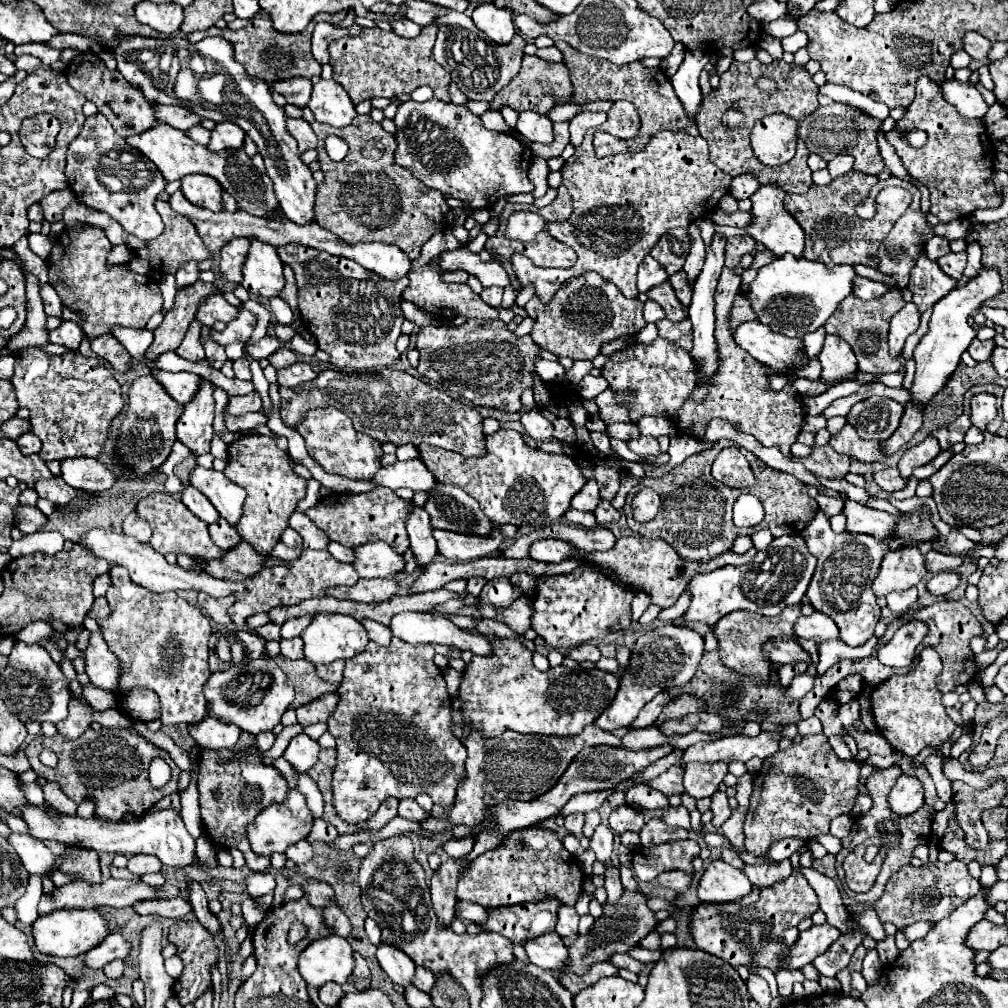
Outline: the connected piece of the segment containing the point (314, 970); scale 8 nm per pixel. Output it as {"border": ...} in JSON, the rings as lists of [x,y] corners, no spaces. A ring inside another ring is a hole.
{"border":[[[328,935],[320,941],[310,943],[300,953],[300,975],[306,983],[314,987],[322,987],[328,981],[344,985],[348,975],[352,975],[354,967],[354,951],[344,937]]]}

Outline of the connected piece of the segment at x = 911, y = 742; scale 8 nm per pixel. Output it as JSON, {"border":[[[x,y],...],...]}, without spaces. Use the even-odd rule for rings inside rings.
{"border":[[[924,649],[920,653],[918,667],[908,675],[894,675],[888,681],[880,683],[872,693],[872,713],[878,725],[878,731],[886,737],[886,741],[900,753],[910,757],[918,755],[924,747],[942,749],[944,741],[950,739],[956,725],[946,715],[942,705],[942,693],[936,689],[936,675],[942,671],[940,657],[934,649]]]}

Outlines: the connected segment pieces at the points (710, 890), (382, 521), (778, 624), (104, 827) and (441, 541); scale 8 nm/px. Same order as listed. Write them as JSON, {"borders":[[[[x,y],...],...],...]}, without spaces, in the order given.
{"borders":[[[[722,859],[710,861],[698,883],[698,897],[702,903],[740,901],[750,891],[752,883],[748,883],[748,877],[740,869],[724,863]]],[[[378,487],[364,495],[328,495],[322,497],[312,509],[306,511],[310,521],[326,531],[332,541],[344,545],[344,547],[356,547],[370,541],[386,541],[396,553],[406,553],[408,549],[408,535],[406,535],[406,515],[412,507],[410,501],[400,499],[394,491],[388,491],[386,487]]],[[[800,605],[794,607],[786,607],[780,615],[776,617],[764,617],[764,615],[756,615],[756,613],[748,613],[748,611],[734,611],[730,615],[726,615],[724,619],[720,619],[714,625],[714,635],[718,639],[718,651],[720,651],[720,659],[726,667],[730,667],[732,671],[738,671],[742,675],[754,675],[762,681],[768,679],[770,675],[770,661],[766,657],[766,653],[762,651],[764,641],[774,639],[774,637],[782,637],[782,639],[792,639],[794,631],[792,625],[796,623],[796,619],[800,617]]],[[[44,801],[44,805],[24,805],[20,811],[22,821],[28,825],[28,835],[32,835],[38,841],[60,841],[66,845],[76,845],[80,849],[94,849],[98,853],[150,853],[156,855],[164,865],[168,867],[176,867],[176,869],[184,869],[188,865],[194,863],[196,853],[194,853],[194,839],[192,835],[186,831],[182,817],[174,811],[174,809],[164,809],[164,811],[150,811],[144,813],[138,821],[134,823],[108,823],[108,821],[98,821],[94,817],[90,819],[82,819],[78,815],[66,815],[60,813],[58,815],[50,815],[48,811],[52,809],[52,805],[48,801]]],[[[502,525],[492,533],[492,537],[486,537],[486,539],[476,535],[458,535],[452,531],[434,529],[434,539],[440,555],[444,555],[452,563],[460,563],[460,561],[472,561],[476,557],[490,555],[506,539],[514,537],[514,533],[516,533],[514,525]]]]}

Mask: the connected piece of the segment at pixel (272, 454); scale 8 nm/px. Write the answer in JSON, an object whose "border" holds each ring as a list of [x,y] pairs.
{"border":[[[242,435],[236,441],[232,441],[228,445],[228,465],[224,469],[224,475],[232,483],[236,483],[236,485],[246,489],[244,513],[242,513],[242,517],[236,523],[236,531],[240,533],[242,541],[248,541],[250,545],[254,545],[256,551],[260,551],[260,555],[270,553],[272,547],[280,541],[282,531],[288,527],[288,519],[294,513],[298,501],[302,501],[306,497],[306,479],[292,471],[286,451],[278,449],[274,439],[272,437],[264,437],[264,435]]]}

